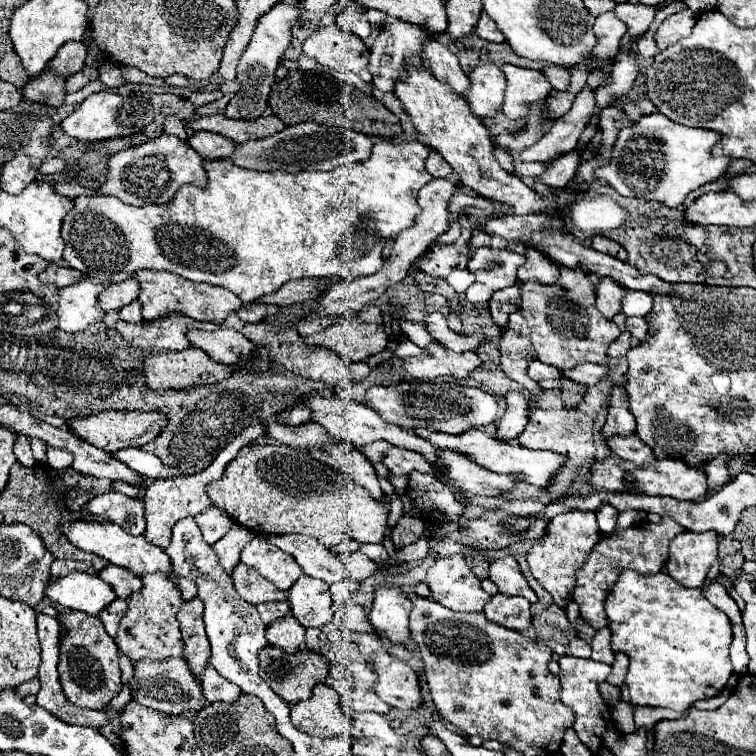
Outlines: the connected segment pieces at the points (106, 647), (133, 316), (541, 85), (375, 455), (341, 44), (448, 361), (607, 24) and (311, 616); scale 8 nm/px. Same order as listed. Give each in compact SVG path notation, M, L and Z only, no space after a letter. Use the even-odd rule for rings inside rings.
M59 611L57 621L61 625L59 641L59 679L65 697L87 709L103 709L121 691L119 649L105 633L105 627L97 615L83 615L81 611Z
M133 301L127 307L123 307L119 311L119 319L121 321L127 321L127 323L141 323L141 307L139 307L139 301Z
M503 65L501 71L507 79L505 101L503 101L501 111L509 119L525 117L527 107L535 101L545 99L551 91L551 85L541 71L521 69L521 67L515 67L515 65Z
M375 441L375 443L371 443L371 445L365 445L365 447L361 449L361 453L363 453L367 459L371 459L371 461L381 461L381 457L383 457L383 453L385 453L385 447L391 449L389 443Z
M337 25L315 29L305 39L303 53L325 67L335 71L351 71L363 81L371 81L371 73L367 71L369 49L357 35L345 33Z
M431 343L423 351L425 357L407 357L403 361L411 381L433 381L435 377L451 375L457 385L465 385L475 369L483 367L483 361L477 353L453 353L439 343Z
M613 11L599 15L593 29L599 37L599 43L593 51L593 59L603 59L607 55L615 55L619 49L619 41L627 33L627 25L621 23L621 19L617 19Z
M301 575L289 589L287 603L303 627L319 627L321 621L333 617L329 585L309 575Z

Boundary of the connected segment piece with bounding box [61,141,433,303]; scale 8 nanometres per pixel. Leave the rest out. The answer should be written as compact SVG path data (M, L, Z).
M381 141L373 145L373 153L367 161L363 163L351 163L351 165L343 165L343 167L335 167L333 171L299 171L295 175L291 173L283 173L283 171L271 171L271 173L259 173L259 171L249 171L249 169L241 169L235 167L233 163L225 161L225 159L204 160L203 166L208 174L207 189L199 189L195 185L183 185L175 197L171 199L171 203L167 205L145 205L145 207L133 207L127 203L121 203L115 197L105 197L105 195L91 195L91 197L75 197L73 199L73 209L63 217L63 225L61 225L61 235L65 241L65 249L63 249L63 259L69 267L89 275L89 281L99 283L103 287L109 287L113 283L123 283L125 279L129 279L129 275L133 275L139 269L155 269L155 271L171 271L177 273L189 281L199 281L199 283L209 283L209 285L219 285L229 289L231 293L235 293L243 303L253 303L255 299L277 291L283 283L291 281L291 279L333 279L333 277L341 277L341 279L357 279L361 275L371 275L375 271L379 271L379 267L383 265L383 245L385 239L399 235L403 229L411 227L411 223L415 223L415 217L419 215L419 205L417 205L417 193L423 185L427 185L433 177L427 173L425 169L425 159L429 155L429 147L425 147L419 141L409 141L409 143L391 143L391 141Z

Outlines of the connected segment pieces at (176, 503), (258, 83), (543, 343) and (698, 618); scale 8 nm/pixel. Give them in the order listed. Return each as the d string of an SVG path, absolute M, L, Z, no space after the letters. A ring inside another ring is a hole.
M251 425L247 427L241 435L237 435L229 445L225 445L219 455L215 457L215 461L201 473L195 473L191 477L173 477L173 479L155 479L153 483L147 485L145 489L145 497L143 497L143 503L145 503L145 521L147 521L147 541L165 549L169 545L169 537L171 537L171 529L173 525L183 519L183 517L195 517L199 513L203 513L207 507L211 507L211 499L205 491L205 487L211 483L211 481L217 481L221 479L227 463L231 459L237 457L237 451L241 451L243 447L247 447L249 443L253 443L257 437L263 437L265 435L265 425Z
M277 3L271 11L267 11L255 27L255 33L245 49L245 53L239 59L237 67L237 81L241 89L235 93L235 97L230 100L225 115L231 119L257 119L261 113L267 109L267 97L271 91L271 85L275 83L275 69L281 61L283 51L291 43L291 25L297 21L299 9L293 5Z
M559 263L557 267L561 275L553 287L559 291L531 291L531 283L521 285L521 313L531 327L531 345L537 351L537 359L557 369L573 369L579 363L607 365L607 347L621 335L621 331L597 311L595 287L589 275L581 267L565 267Z
M625 569L605 599L605 613L609 621L607 627L611 631L613 653L625 653L629 657L629 673L625 683L633 705L687 711L695 701L719 695L733 675L733 665L729 659L729 645L733 641L731 621L723 611L705 599L701 589L683 587L663 571L655 575L641 575Z

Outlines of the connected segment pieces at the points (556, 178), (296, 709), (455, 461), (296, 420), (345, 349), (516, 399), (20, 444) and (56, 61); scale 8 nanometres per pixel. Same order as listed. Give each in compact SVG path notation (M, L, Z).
M571 151L559 159L555 159L547 171L543 171L543 175L539 177L539 181L551 189L563 189L567 187L567 183L573 179L575 171L579 165L579 153Z
M325 683L317 685L307 701L291 705L291 723L299 731L321 739L341 737L351 729L351 719L341 711L335 689Z
M439 449L439 457L443 459L443 463L447 463L445 479L451 479L455 485L465 489L469 495L495 497L495 495L509 491L517 483L515 477L495 475L459 453Z
M299 403L299 405L295 405L291 411L289 411L289 409L287 409L287 411L281 411L281 413L277 415L277 419L279 419L279 423L283 423L283 425L303 425L303 423L309 421L309 415L311 415L311 411L309 411L303 403Z
M369 305L357 317L353 317L349 321L335 323L331 327L323 329L321 333L315 333L315 335L307 337L305 343L307 343L307 347L313 347L313 349L315 347L325 347L329 351L335 351L345 363L357 363L357 361L365 361L367 357L371 357L375 353L381 353L387 347L387 333L385 333L385 327L383 327L379 307Z
M509 391L505 401L507 401L507 411L497 425L495 439L509 443L517 439L527 425L527 401L519 391Z
M19 435L17 443L15 443L15 455L17 455L17 461L25 467L35 467L35 459L33 459L33 453L31 453L31 447L29 447L29 439Z
M69 41L65 43L57 55L51 59L49 67L51 71L55 71L57 75L63 75L63 77L69 77L77 71L83 69L85 65L85 57L87 57L87 51L85 51L85 45L81 41Z

